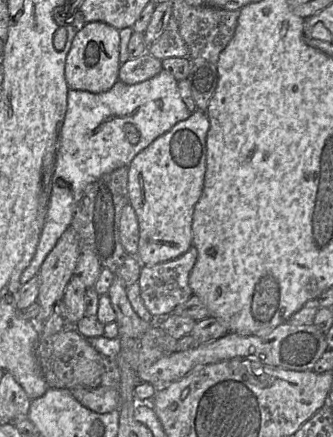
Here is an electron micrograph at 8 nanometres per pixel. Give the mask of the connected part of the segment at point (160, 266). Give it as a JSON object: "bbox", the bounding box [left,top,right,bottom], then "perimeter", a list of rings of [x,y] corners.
{"bbox":[138,246,197,317],"perimeter":[[[191,246],[181,256],[154,265],[142,265],[138,284],[142,301],[153,317],[166,317],[173,309],[187,301],[192,293],[188,278],[197,258],[197,249]]]}

